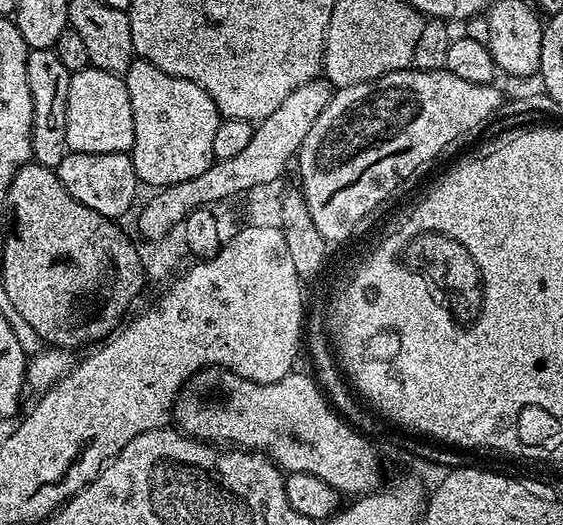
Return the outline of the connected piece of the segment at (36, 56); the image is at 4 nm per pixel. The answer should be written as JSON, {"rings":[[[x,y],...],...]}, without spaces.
{"rings":[[[30,50],[27,57],[27,85],[31,87],[33,124],[31,125],[32,162],[56,169],[70,152],[67,145],[67,89],[70,71],[59,61],[56,50]]]}

